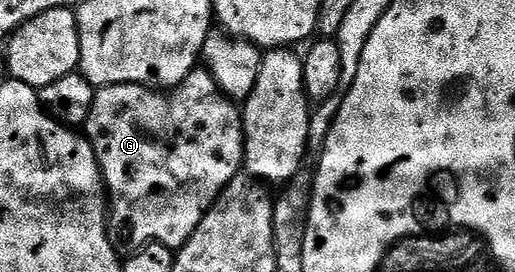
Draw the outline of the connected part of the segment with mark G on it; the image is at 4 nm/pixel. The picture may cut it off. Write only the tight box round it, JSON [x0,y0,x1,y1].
[83,67,245,251]

